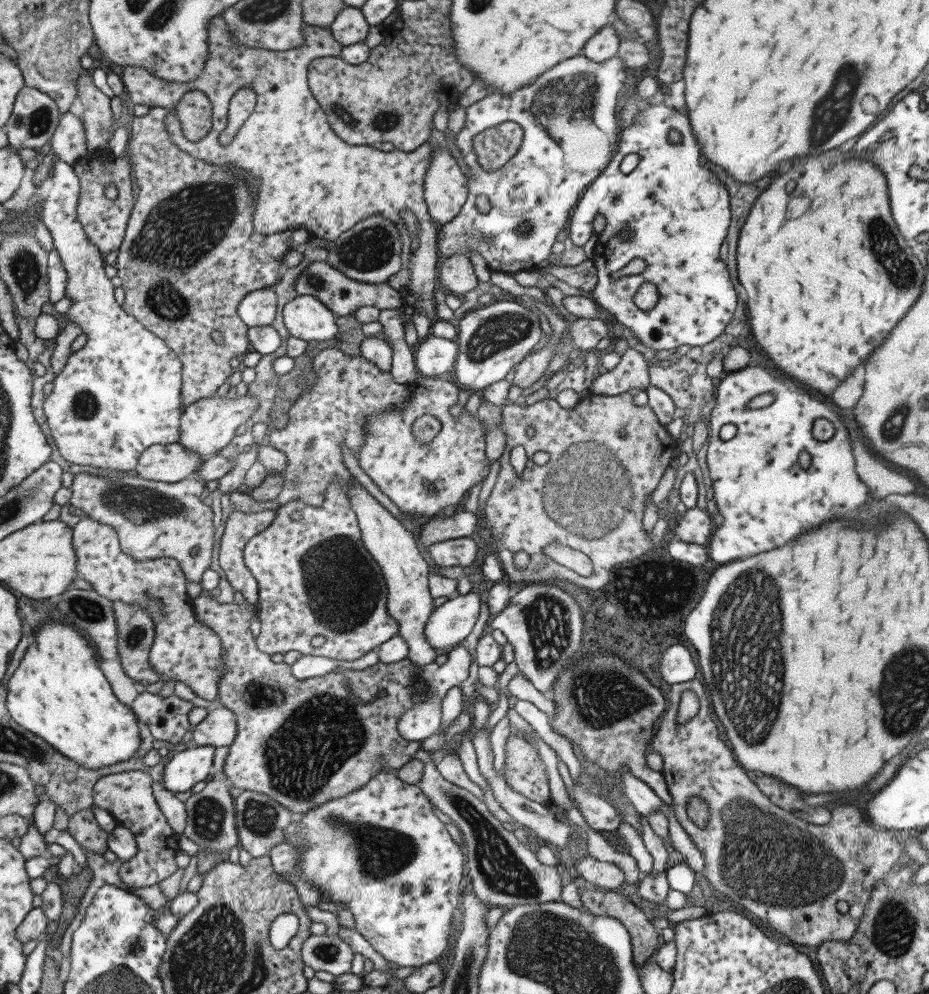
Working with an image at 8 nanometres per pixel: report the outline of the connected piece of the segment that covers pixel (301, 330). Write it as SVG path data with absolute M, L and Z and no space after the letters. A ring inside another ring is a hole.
M299 295L283 309L283 324L292 337L310 341L328 341L337 334L336 319L331 311L311 295Z

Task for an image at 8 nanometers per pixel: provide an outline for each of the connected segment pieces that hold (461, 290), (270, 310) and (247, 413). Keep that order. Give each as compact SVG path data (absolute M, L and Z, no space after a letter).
M462 253L448 257L440 268L438 280L455 296L481 289L481 281L476 276L473 260Z
M273 287L262 288L240 301L237 314L242 323L248 328L269 326L275 322L277 314L277 295Z
M238 395L236 398L212 397L196 401L188 405L180 418L181 438L178 444L182 444L188 451L198 453L202 458L208 458L218 454L235 437L236 428L246 424L250 416L258 410L258 399L254 395Z

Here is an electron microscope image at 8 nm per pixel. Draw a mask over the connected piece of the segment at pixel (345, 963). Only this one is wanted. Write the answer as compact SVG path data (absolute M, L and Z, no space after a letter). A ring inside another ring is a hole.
M310 935L302 946L305 965L315 971L329 972L335 977L351 972L355 953L355 950L337 935Z

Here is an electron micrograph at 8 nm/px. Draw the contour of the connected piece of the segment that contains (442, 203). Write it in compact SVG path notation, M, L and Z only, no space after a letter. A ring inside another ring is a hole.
M432 143L434 154L432 154L432 162L428 166L428 172L424 176L424 200L428 205L431 218L438 226L448 224L460 214L464 203L469 202L468 196L468 178L462 173L460 166L452 154L438 143Z

